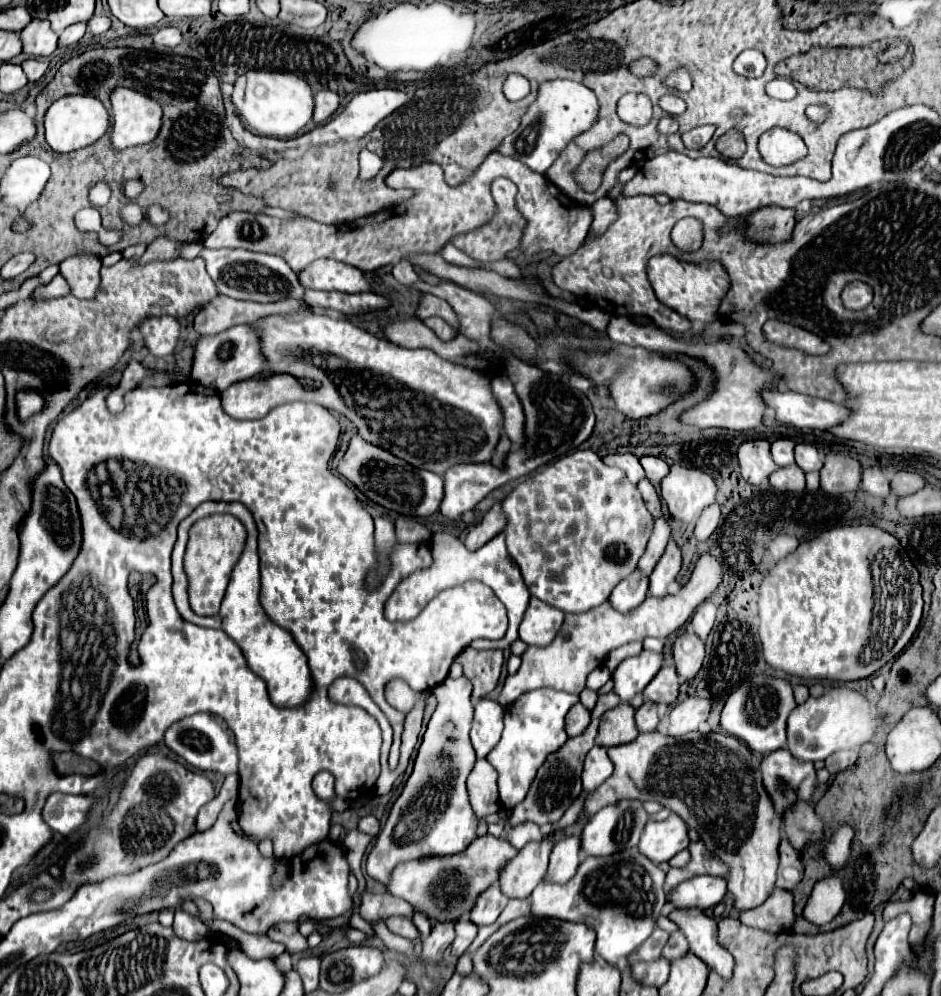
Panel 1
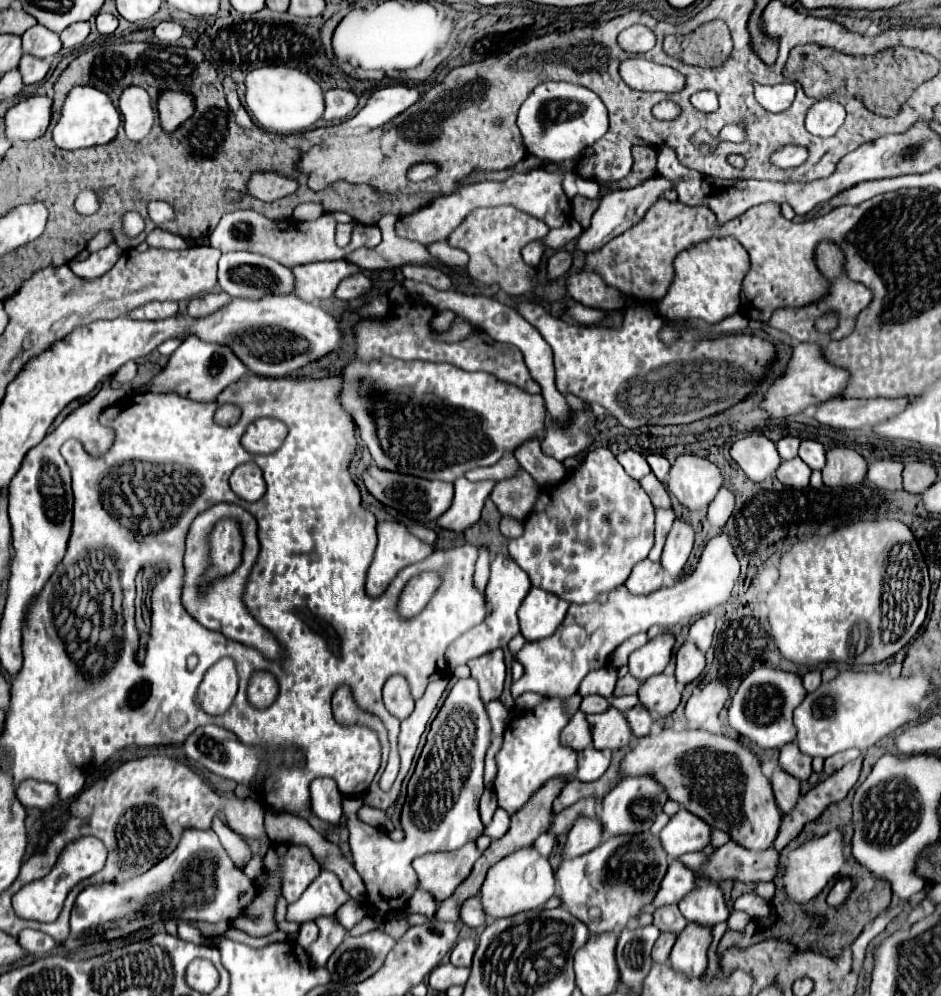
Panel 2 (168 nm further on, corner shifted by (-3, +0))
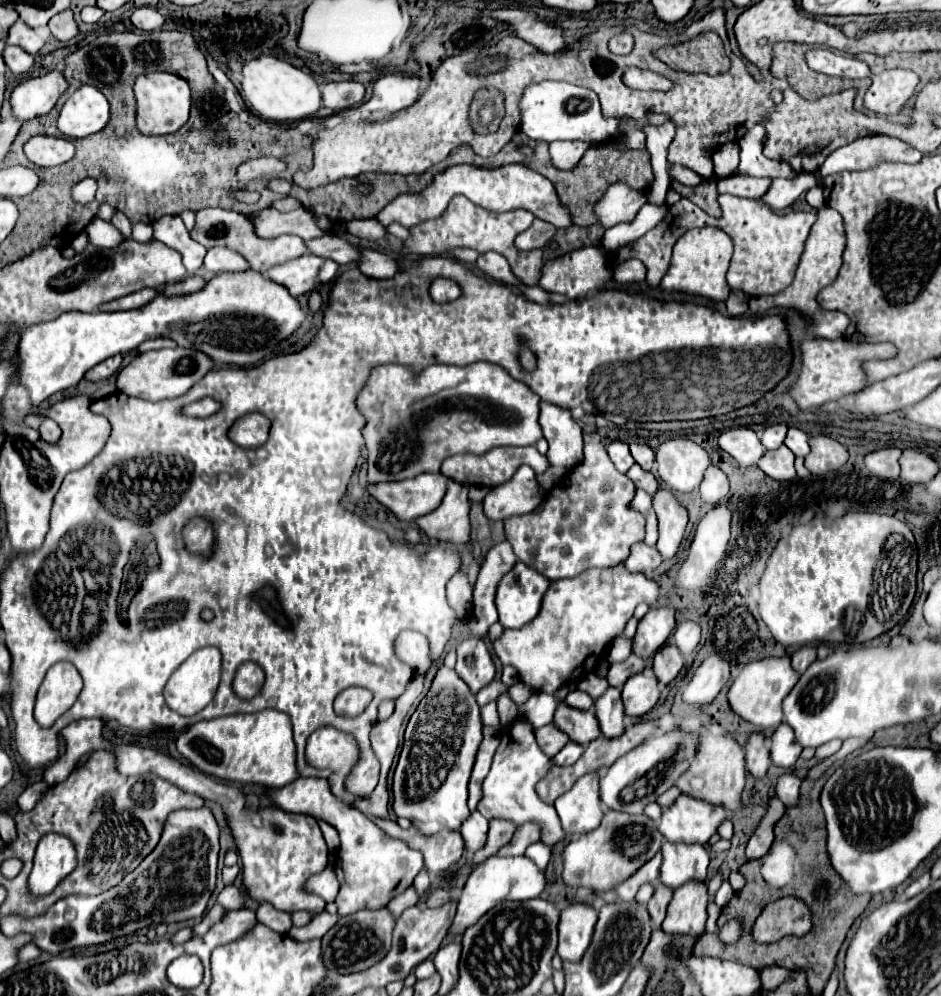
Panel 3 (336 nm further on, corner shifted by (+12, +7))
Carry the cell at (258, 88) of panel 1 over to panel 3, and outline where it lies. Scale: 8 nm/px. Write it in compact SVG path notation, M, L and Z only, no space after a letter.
M260 56L244 64L244 78L242 78L242 98L248 110L262 120L268 122L298 122L310 118L322 106L322 94L316 80L294 68L292 64L278 60L274 56Z

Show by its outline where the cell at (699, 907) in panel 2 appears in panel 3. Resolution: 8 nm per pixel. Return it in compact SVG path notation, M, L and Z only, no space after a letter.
M664 842L662 844L662 874L660 880L678 888L688 880L706 880L708 870L708 852L702 844L686 842Z

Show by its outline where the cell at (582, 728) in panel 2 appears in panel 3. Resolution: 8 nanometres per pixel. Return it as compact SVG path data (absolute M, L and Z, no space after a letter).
M546 724L540 730L536 730L536 742L542 748L542 752L548 758L552 758L568 742L568 736L564 736L560 730L556 730L554 724Z

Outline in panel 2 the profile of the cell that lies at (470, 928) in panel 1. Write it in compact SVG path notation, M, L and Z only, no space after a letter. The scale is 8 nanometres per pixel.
M459 939L457 945L451 951L451 963L457 967L469 967L471 965L471 957L475 953L475 941L473 939Z

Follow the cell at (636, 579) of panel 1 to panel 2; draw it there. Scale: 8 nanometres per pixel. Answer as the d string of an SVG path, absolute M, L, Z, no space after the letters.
M649 559L637 563L631 577L625 581L625 587L633 595L649 595L663 587L663 567Z

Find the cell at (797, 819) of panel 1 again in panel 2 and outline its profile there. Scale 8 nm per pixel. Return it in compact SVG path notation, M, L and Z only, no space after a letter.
M777 767L771 777L771 785L773 785L775 801L779 801L779 809L785 815L789 815L801 797L801 783Z

